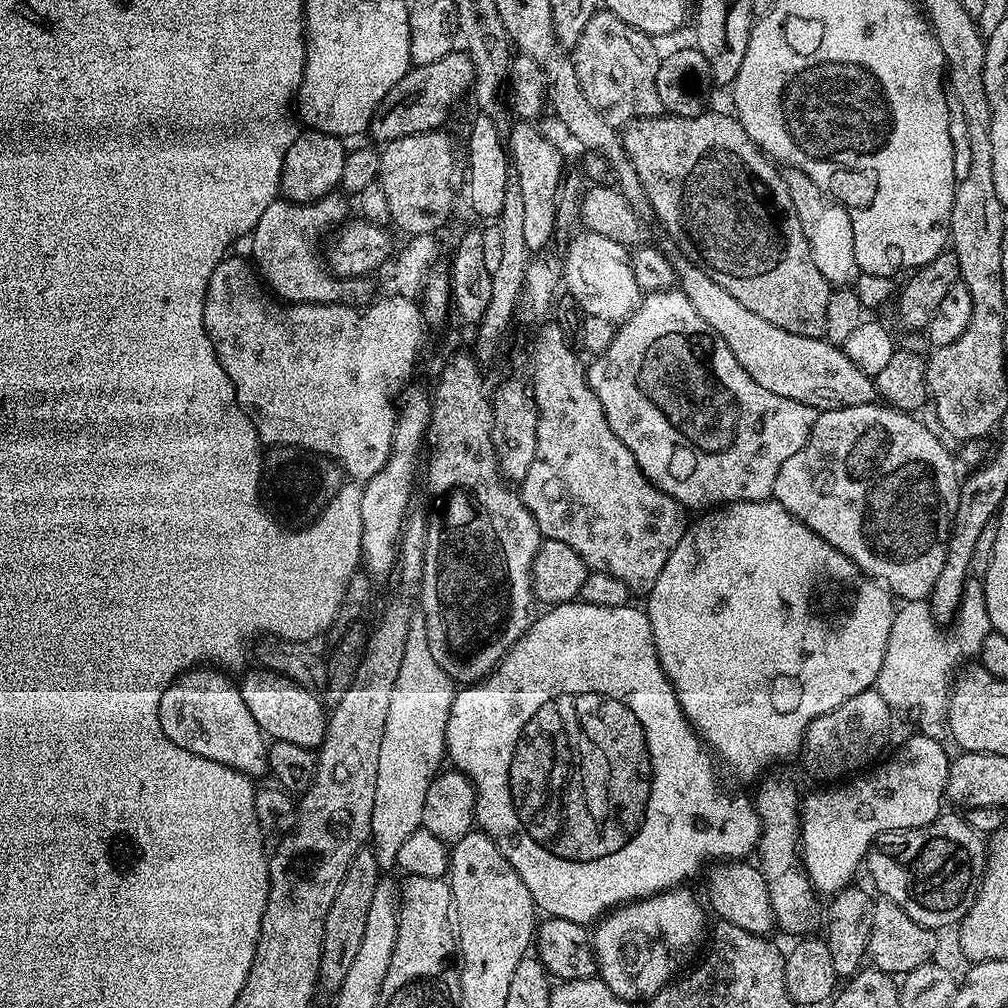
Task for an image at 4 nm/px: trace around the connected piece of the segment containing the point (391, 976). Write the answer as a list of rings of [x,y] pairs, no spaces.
[[[409,875],[404,881],[396,945],[390,958],[390,970],[384,979],[388,983],[388,992],[395,992],[398,997],[405,986],[413,983],[408,972],[428,973],[428,968],[432,968],[436,960],[444,964],[449,959],[448,955],[454,952],[454,932],[450,927],[452,892],[448,889],[447,879]]]

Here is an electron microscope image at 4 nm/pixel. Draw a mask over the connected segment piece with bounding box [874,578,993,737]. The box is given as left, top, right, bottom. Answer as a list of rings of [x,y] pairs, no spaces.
[[[969,579],[965,584],[964,595],[960,597],[960,606],[956,609],[952,626],[949,632],[936,628],[940,627],[938,621],[932,615],[931,607],[923,600],[901,603],[892,617],[886,654],[882,658],[874,685],[876,691],[886,698],[889,708],[897,713],[905,712],[925,736],[941,735],[940,728],[942,732],[948,714],[950,689],[961,667],[960,662],[967,656],[975,657],[982,642],[993,631],[984,586],[979,579]]]

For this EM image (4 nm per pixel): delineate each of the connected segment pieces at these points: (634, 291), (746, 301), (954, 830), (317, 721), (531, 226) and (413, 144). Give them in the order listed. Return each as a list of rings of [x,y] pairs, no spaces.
[[[580,230],[569,242],[568,253],[562,256],[562,284],[566,292],[568,288],[569,294],[576,299],[584,316],[606,318],[613,322],[627,320],[642,299],[629,249],[587,230]]]
[[[706,110],[694,118],[648,116],[627,125],[622,139],[625,152],[645,187],[651,215],[660,219],[661,226],[672,235],[687,259],[742,302],[746,310],[754,311],[774,326],[814,337],[825,331],[830,286],[818,274],[814,258],[810,258],[810,246],[806,234],[802,234],[802,222],[794,214],[794,202],[790,202],[790,190],[783,175],[746,134],[735,115]]]
[[[941,814],[929,824],[921,828],[913,828],[907,833],[908,841],[905,842],[903,835],[896,834],[891,837],[892,844],[900,848],[900,860],[896,856],[891,856],[888,852],[869,851],[866,857],[866,872],[872,879],[874,887],[880,891],[879,895],[883,899],[894,902],[914,918],[922,926],[933,930],[948,928],[959,925],[968,912],[968,907],[976,900],[976,895],[980,889],[980,879],[984,876],[984,865],[986,863],[986,840],[981,833],[975,832],[967,819],[963,815],[947,816]]]
[[[248,672],[238,687],[250,714],[258,722],[265,737],[282,742],[294,742],[294,746],[302,746],[313,750],[324,743],[324,735],[328,729],[329,713],[324,712],[320,700],[311,688],[303,688],[298,682],[280,676],[277,672]]]
[[[523,118],[511,125],[506,137],[506,147],[510,153],[510,163],[521,182],[523,197],[523,237],[532,254],[540,254],[552,240],[558,221],[556,209],[562,195],[564,176],[564,156],[536,129],[535,123]]]
[[[437,130],[398,138],[383,145],[380,152],[378,183],[382,186],[386,202],[390,206],[391,223],[397,224],[402,231],[409,232],[412,236],[428,236],[431,232],[438,231],[452,212],[452,199],[456,196],[456,188],[452,185],[452,179],[456,176],[456,152],[444,134],[443,131]]]

